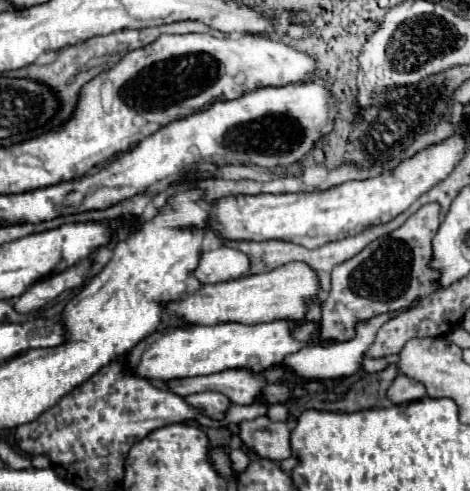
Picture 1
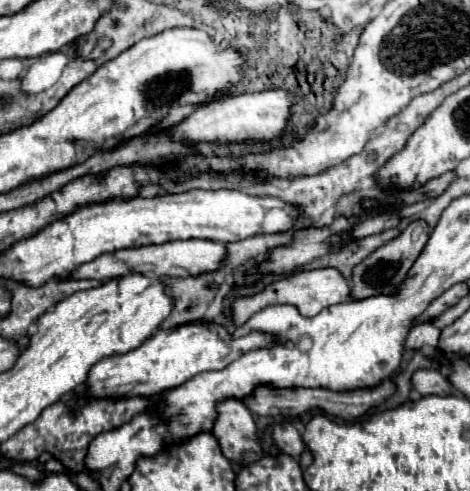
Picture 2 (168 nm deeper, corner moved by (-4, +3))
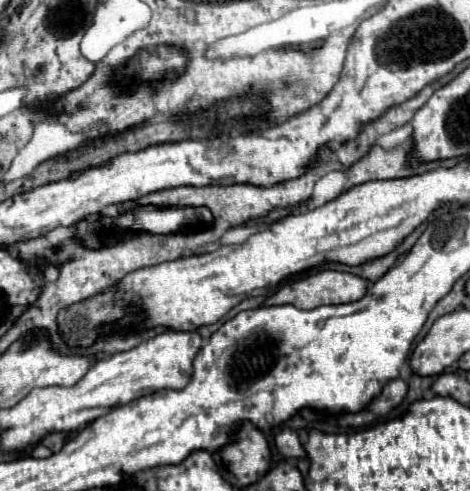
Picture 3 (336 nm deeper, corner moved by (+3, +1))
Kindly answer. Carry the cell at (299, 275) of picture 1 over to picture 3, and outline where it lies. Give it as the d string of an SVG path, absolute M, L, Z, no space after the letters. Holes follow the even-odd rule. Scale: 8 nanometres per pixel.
M319 270L313 272L309 276L305 276L303 280L285 284L283 288L279 288L273 296L269 296L265 300L265 306L275 306L275 304L291 304L295 308L301 310L311 310L323 304L345 304L345 302L355 302L361 300L367 292L367 280L349 272L337 272L337 270Z

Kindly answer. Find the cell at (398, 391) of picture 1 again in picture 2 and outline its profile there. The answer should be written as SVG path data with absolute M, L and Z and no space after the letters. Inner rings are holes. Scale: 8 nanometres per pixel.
M416 370L412 374L412 388L420 394L420 396L430 396L430 394L452 394L452 386L448 382L448 378L438 372L438 370Z

